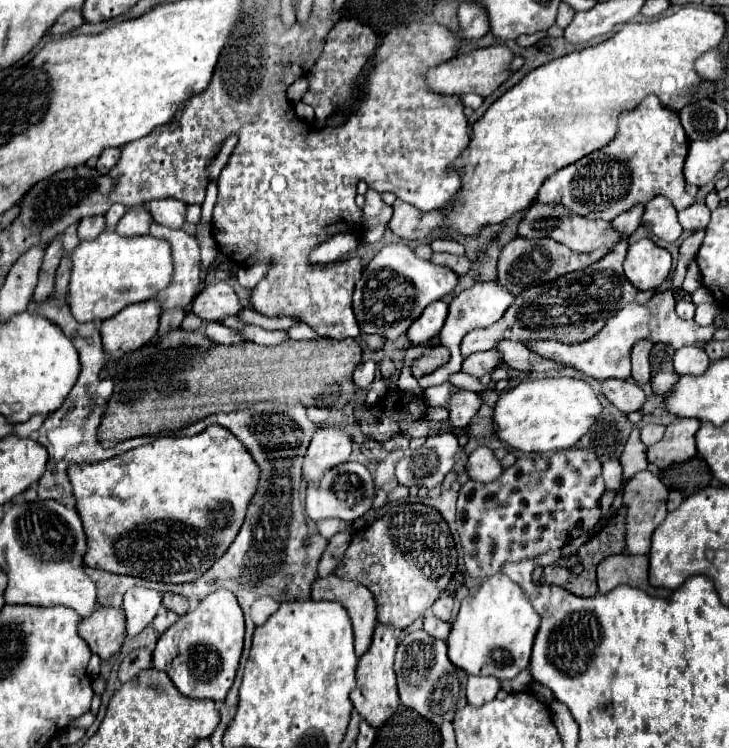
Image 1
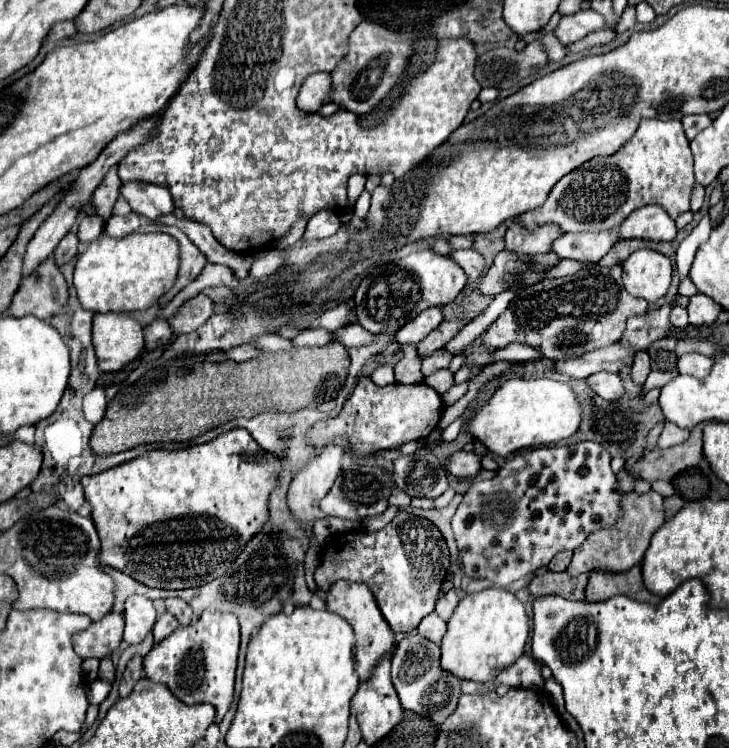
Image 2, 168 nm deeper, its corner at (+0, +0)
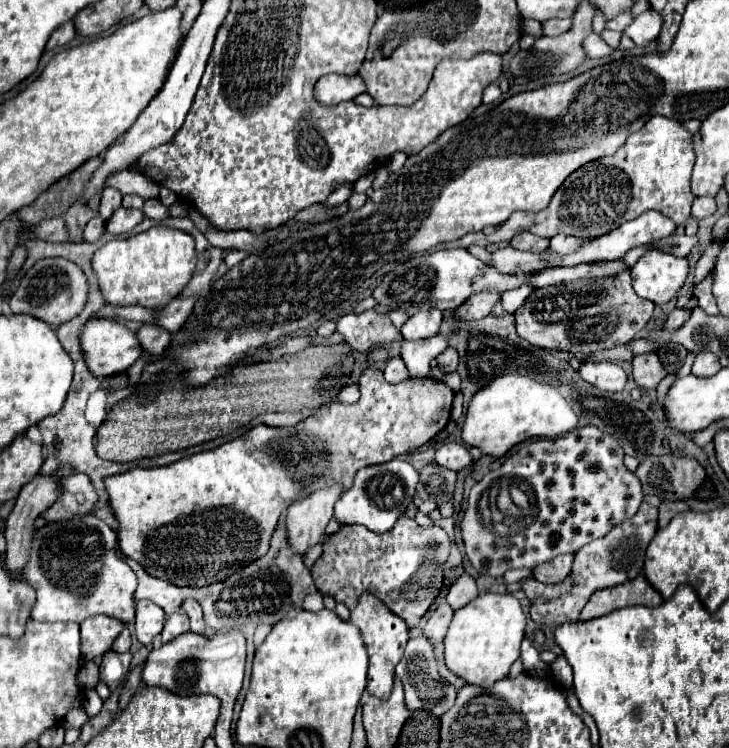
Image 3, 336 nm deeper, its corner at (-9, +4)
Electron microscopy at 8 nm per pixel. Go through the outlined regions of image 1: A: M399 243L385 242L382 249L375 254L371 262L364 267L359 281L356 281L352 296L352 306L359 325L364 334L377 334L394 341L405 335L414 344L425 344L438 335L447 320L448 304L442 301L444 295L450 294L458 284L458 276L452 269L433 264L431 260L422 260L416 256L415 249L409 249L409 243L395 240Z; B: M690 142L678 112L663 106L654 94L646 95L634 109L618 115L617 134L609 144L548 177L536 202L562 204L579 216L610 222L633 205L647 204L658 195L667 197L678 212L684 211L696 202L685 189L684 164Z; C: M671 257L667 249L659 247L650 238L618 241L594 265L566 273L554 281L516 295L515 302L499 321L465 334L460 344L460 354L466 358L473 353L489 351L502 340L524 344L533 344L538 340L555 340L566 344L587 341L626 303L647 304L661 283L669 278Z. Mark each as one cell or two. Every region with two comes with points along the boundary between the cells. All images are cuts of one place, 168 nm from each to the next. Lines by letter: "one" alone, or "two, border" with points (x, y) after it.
A: two, border (440, 300), (434, 300), (413, 321), (406, 330), (406, 333)
B: one
C: two, border (629, 241), (622, 262), (623, 274), (640, 291), (655, 290)

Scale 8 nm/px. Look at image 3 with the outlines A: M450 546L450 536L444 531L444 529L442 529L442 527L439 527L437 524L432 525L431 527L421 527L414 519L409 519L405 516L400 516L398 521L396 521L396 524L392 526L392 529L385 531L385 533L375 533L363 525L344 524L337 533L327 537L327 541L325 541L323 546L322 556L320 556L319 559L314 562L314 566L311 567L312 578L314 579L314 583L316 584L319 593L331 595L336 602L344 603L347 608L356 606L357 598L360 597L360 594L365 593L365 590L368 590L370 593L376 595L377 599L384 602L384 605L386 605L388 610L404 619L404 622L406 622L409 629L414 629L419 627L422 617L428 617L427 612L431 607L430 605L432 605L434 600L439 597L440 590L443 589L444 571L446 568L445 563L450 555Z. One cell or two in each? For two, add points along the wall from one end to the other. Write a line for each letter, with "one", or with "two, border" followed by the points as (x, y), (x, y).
A: one

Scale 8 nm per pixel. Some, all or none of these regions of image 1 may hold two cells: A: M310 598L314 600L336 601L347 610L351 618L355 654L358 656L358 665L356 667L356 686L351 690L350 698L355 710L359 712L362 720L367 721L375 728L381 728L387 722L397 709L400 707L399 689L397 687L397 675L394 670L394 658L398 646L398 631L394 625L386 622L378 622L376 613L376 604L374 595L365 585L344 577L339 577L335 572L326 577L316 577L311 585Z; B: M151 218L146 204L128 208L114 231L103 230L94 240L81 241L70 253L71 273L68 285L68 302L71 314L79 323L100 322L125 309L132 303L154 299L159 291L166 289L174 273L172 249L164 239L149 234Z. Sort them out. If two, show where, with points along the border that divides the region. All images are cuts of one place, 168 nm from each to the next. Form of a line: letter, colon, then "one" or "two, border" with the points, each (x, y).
A: two, border (378, 622), (374, 626), (368, 649), (358, 658)
B: two, border (114, 231), (123, 235), (148, 234)

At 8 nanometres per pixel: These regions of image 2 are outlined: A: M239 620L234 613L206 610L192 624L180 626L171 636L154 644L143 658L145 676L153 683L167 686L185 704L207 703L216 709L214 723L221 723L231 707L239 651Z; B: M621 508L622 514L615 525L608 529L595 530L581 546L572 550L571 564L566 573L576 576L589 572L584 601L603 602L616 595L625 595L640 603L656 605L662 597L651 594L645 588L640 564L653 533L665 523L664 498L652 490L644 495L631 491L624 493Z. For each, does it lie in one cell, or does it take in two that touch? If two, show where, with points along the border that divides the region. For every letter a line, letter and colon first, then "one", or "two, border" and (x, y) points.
A: one
B: two, border (639, 566), (633, 565), (624, 571), (615, 572), (600, 569), (589, 574)

